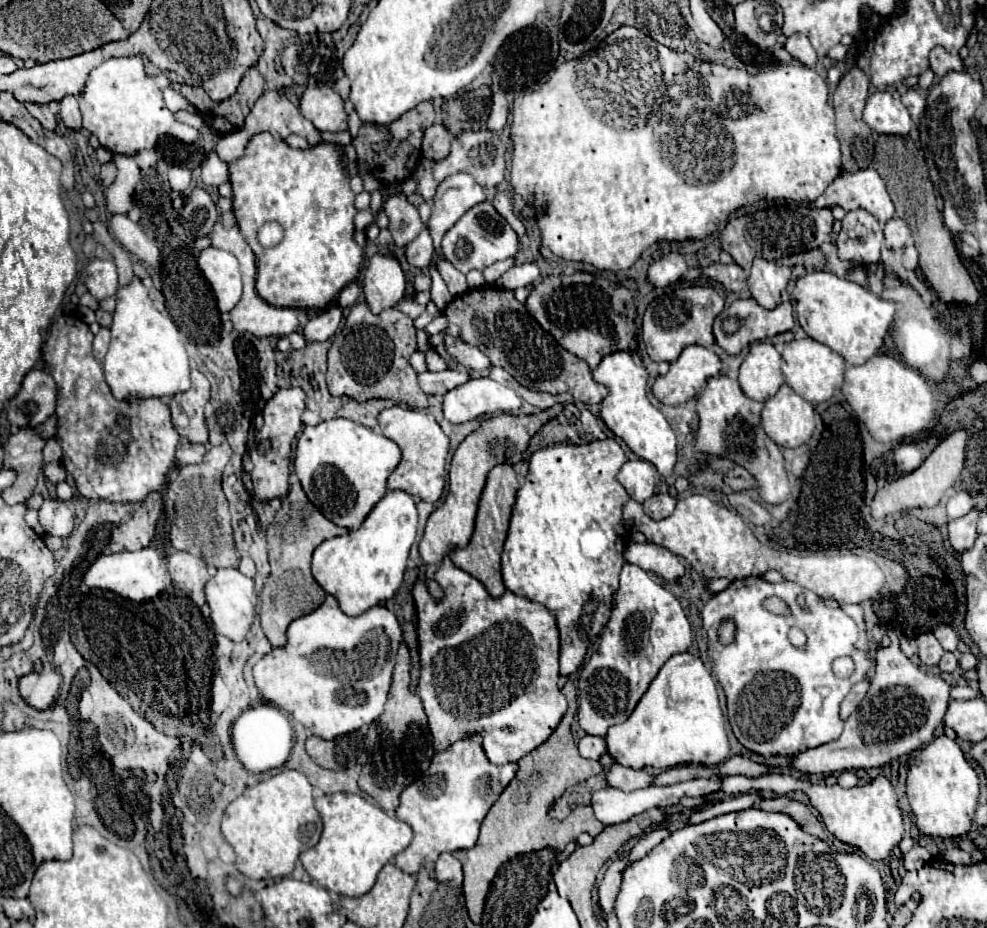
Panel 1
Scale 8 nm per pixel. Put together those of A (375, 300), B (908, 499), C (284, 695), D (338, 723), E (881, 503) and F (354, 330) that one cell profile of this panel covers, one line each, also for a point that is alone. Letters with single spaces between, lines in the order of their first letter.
A
B E
C D
F

